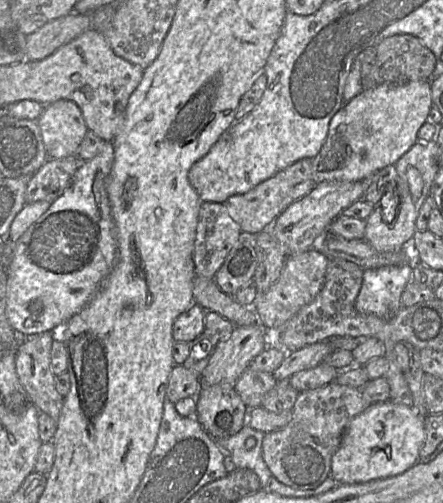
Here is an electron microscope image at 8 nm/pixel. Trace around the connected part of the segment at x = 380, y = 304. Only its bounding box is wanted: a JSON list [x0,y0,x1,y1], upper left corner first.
[355,265,412,319]

